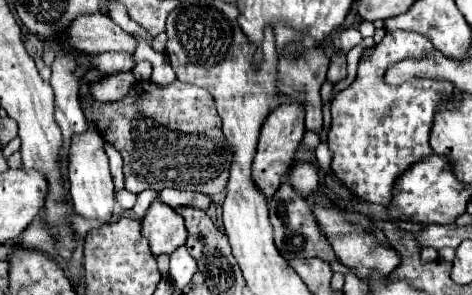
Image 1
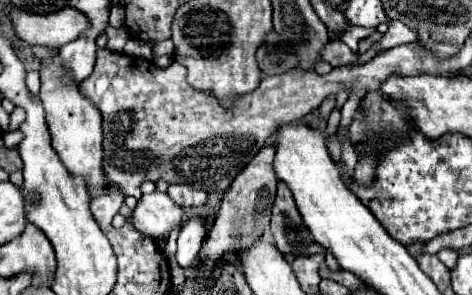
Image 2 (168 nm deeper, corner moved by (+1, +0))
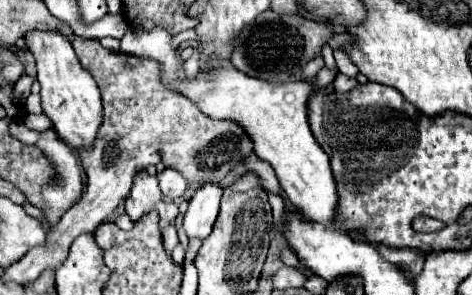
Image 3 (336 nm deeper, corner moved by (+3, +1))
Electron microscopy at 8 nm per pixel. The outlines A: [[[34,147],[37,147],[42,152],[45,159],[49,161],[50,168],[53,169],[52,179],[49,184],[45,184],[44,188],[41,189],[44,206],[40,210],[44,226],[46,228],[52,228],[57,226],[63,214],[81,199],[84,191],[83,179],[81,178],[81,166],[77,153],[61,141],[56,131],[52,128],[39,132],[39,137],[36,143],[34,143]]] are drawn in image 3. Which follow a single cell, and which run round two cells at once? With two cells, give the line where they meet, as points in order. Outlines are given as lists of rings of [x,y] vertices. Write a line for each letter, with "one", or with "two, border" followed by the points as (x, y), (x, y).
A: one

